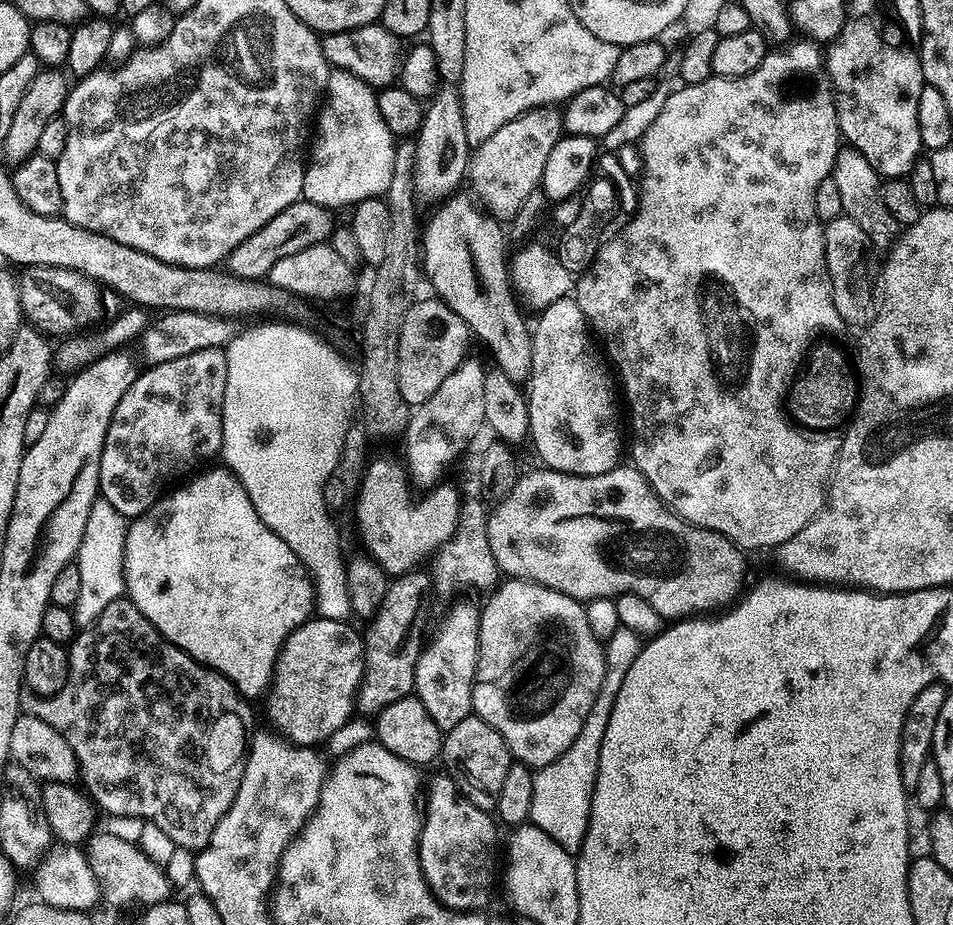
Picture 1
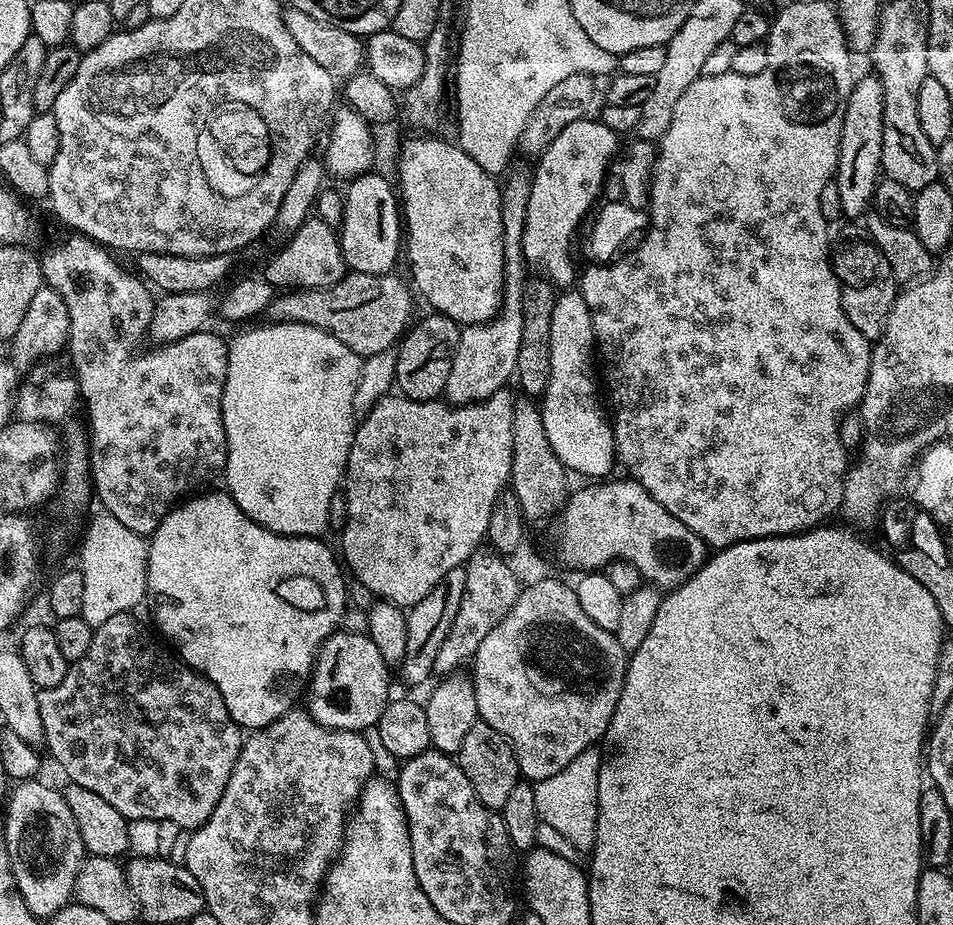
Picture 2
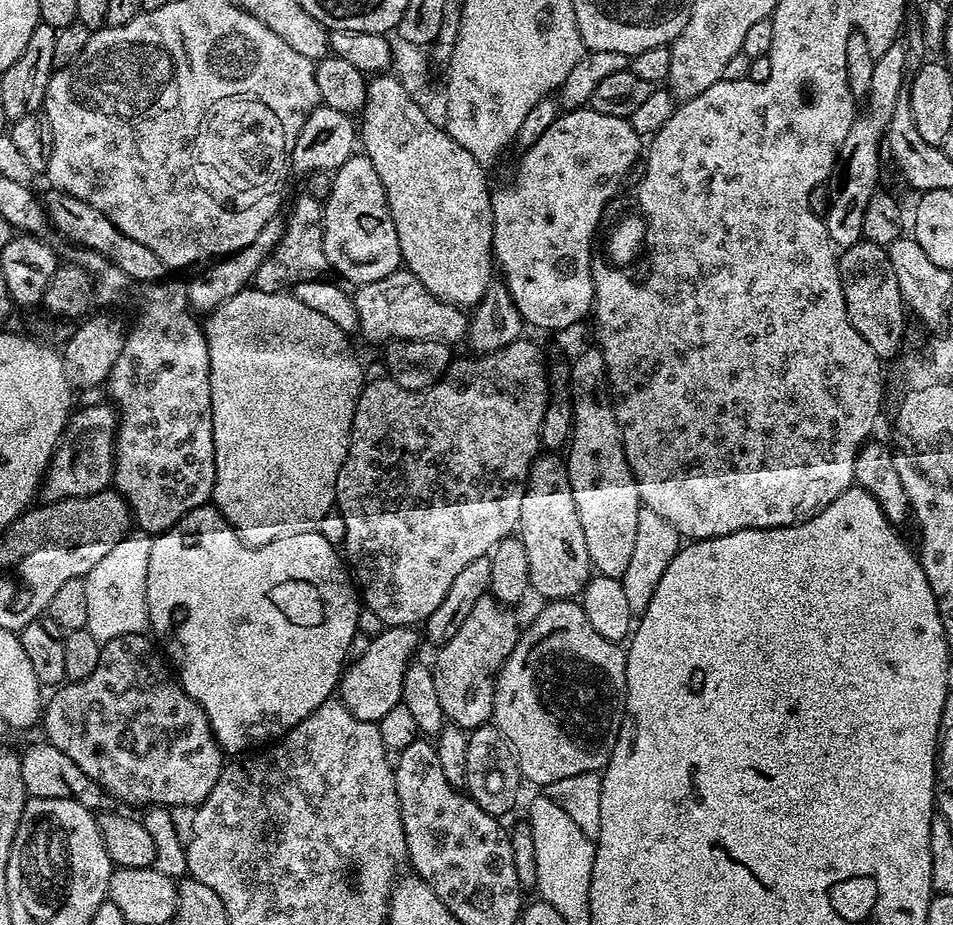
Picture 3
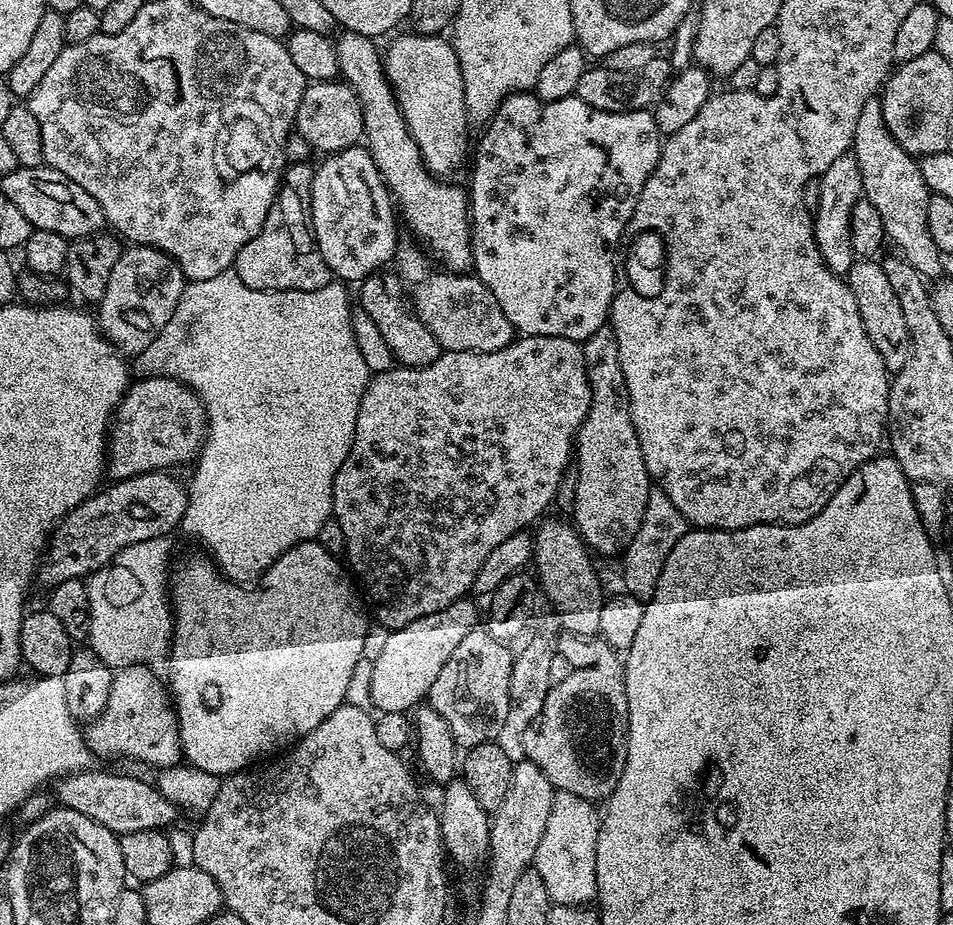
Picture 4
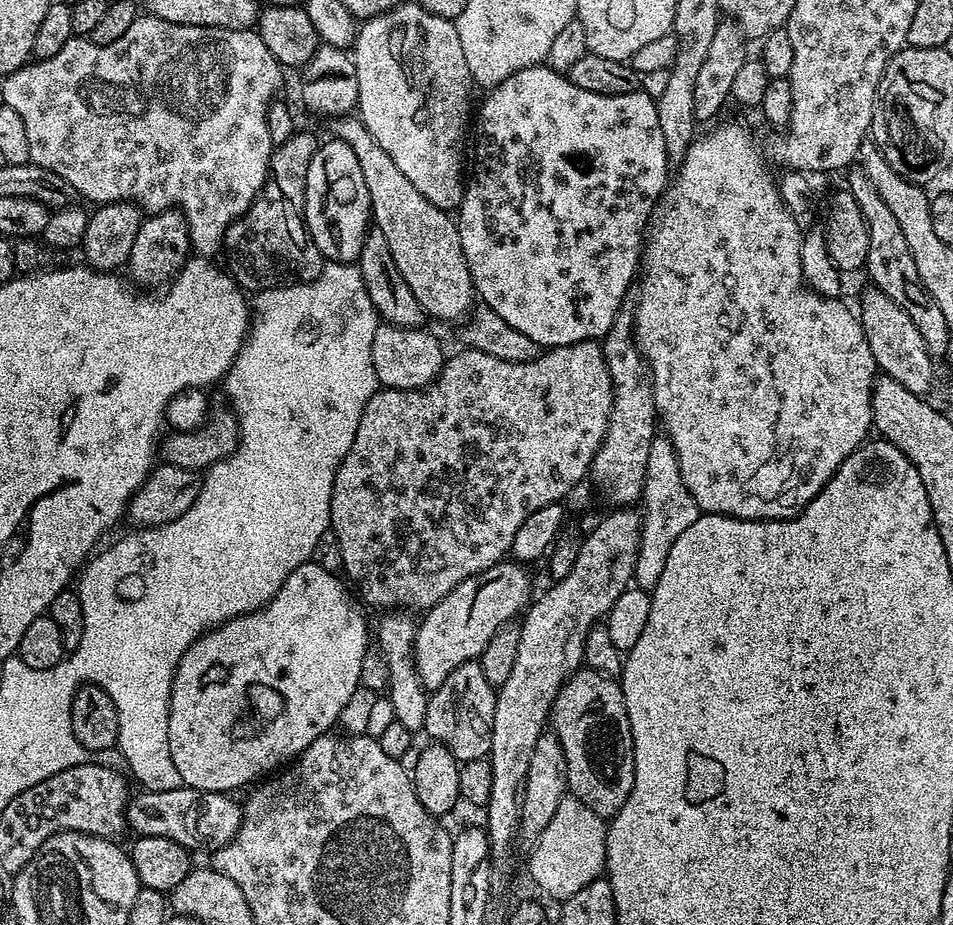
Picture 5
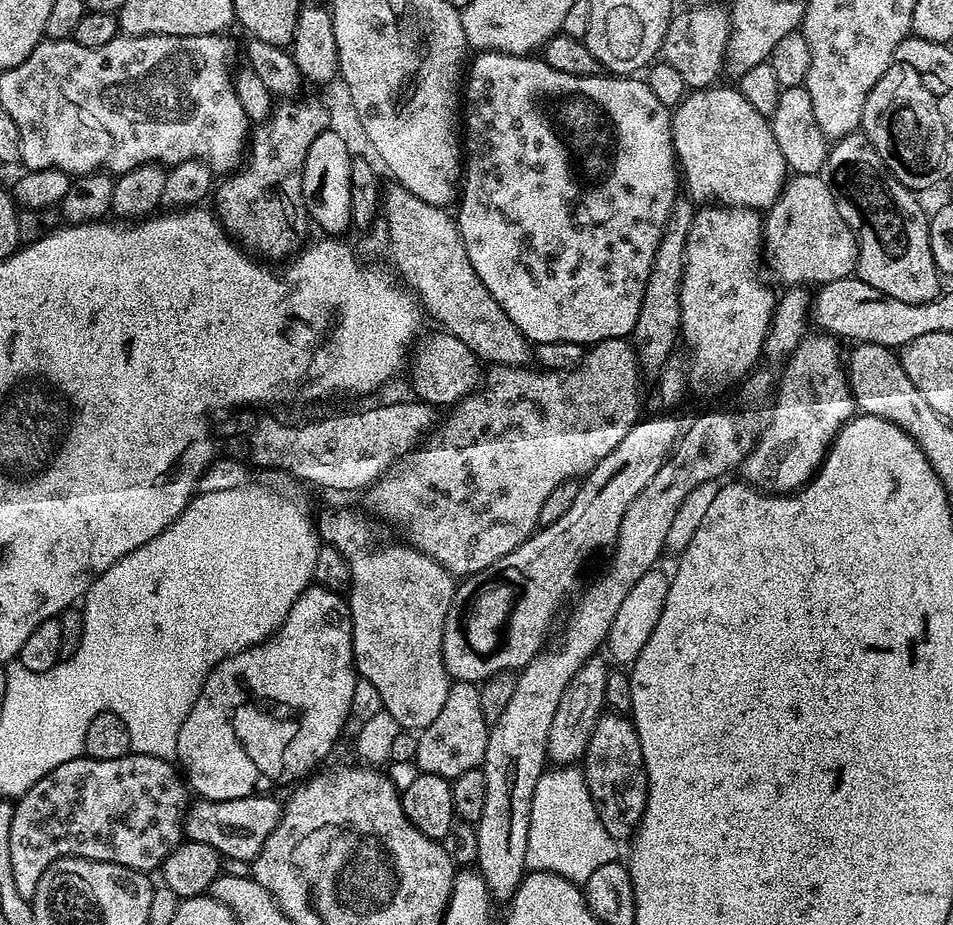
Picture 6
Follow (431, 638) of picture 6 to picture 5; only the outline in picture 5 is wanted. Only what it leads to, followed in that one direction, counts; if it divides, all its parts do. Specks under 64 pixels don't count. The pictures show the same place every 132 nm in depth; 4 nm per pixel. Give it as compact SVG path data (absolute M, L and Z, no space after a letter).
M392 610L380 620L380 625L375 625L374 640L380 652L385 656L389 664L389 680L386 689L386 696L393 703L394 720L402 722L406 730L416 734L423 729L426 722L426 706L428 705L429 693L420 680L416 669L414 658L414 642L416 641L417 621L411 620L409 613L404 610Z

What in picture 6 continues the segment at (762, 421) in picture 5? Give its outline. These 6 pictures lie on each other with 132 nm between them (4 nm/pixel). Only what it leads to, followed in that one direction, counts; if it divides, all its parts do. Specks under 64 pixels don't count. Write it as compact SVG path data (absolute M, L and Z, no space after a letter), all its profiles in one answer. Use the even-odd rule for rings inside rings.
M704 206L699 209L692 223L692 229L686 242L686 262L684 263L684 277L680 283L680 336L682 344L689 348L688 356L692 361L686 364L686 376L691 387L705 388L708 392L720 392L727 384L736 386L743 381L761 363L764 350L764 340L768 337L768 331L772 327L772 315L776 309L778 299L777 293L771 292L766 285L760 281L759 268L762 268L762 237L764 225L759 211L751 208L729 208L727 206ZM817 335L805 338L783 365L774 393L772 421L742 465L743 479L761 492L792 494L803 488L824 463L842 426L857 415L837 337Z

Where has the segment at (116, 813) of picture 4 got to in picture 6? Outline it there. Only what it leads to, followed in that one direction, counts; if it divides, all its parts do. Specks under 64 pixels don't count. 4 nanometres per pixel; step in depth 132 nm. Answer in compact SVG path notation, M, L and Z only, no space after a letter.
M257 794L229 800L197 799L187 809L184 817L184 835L188 840L206 842L206 846L214 846L221 857L228 859L229 856L232 860L251 862L256 859L266 838L270 838L280 821L282 804L274 797L272 794Z

